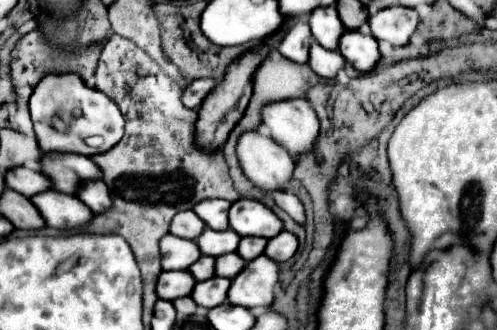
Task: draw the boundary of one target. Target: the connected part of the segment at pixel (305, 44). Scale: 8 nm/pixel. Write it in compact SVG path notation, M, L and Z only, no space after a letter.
M298 19L294 21L294 25L288 27L288 31L282 37L282 43L278 47L278 51L292 59L294 63L308 63L308 51L312 45L312 35L310 35L310 27L306 19Z

